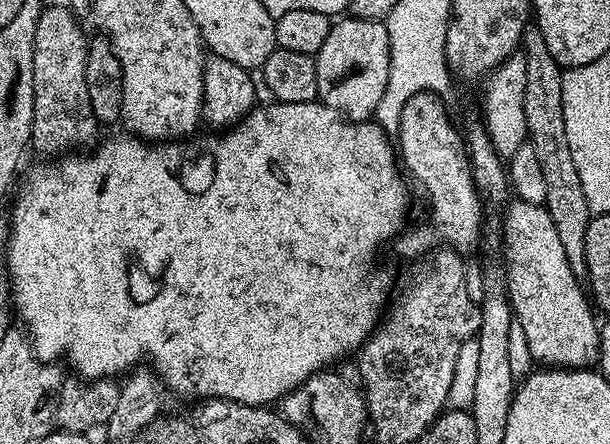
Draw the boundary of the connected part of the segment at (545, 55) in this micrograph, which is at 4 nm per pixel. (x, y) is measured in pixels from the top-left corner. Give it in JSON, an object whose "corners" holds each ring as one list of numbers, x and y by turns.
{"corners":[[536,26,526,27,521,35,520,51,527,62,527,86,523,89,523,114,527,118,528,141,533,145,539,158,539,166,543,166,543,179,547,182,547,198,544,207,551,214,551,222,555,222,555,230,559,234,559,242,567,253,567,262,571,262,571,270,579,278,587,277,585,265,585,239,591,213,587,206,587,198,583,198,583,185,579,182,579,170,575,170,575,162,571,162,571,146,567,146,567,126,563,126,563,82,561,65,551,58,551,50,547,50,547,42,543,42,543,34]]}

